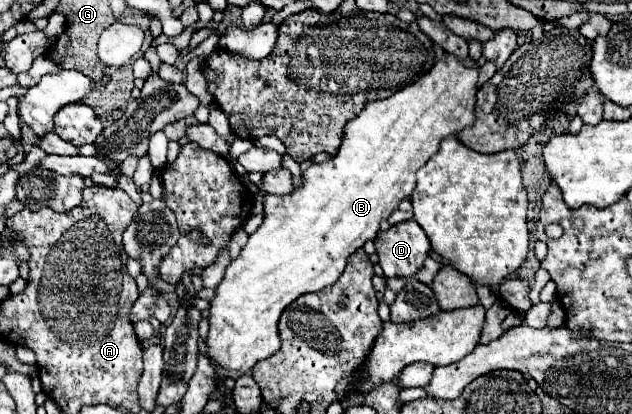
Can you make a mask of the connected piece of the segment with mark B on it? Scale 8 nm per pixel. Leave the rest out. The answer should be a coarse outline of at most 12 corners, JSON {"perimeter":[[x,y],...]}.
{"perimeter":[[445,54],[347,124],[209,302],[207,356],[247,374],[277,320],[335,284],[473,124],[479,68]]}

